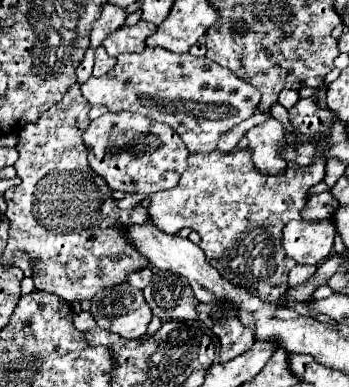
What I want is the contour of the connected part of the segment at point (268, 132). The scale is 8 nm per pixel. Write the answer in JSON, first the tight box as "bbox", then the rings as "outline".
{"bbox":[245,117,285,173],"outline":[[[267,117],[267,121],[255,125],[245,135],[249,139],[249,147],[253,149],[253,161],[255,167],[259,167],[263,173],[283,173],[285,171],[285,159],[281,157],[279,145],[285,143],[283,139],[283,127],[275,117]]]}

